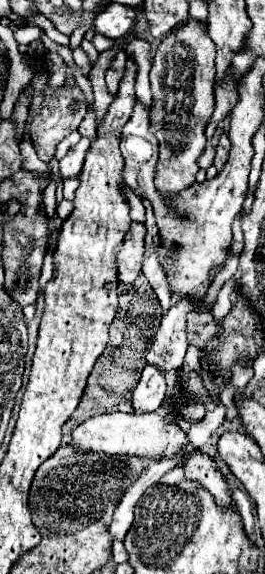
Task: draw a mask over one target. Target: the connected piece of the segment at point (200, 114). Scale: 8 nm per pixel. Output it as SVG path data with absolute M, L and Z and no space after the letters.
M189 18L183 26L167 34L153 58L151 66L151 126L159 140L159 160L155 186L161 194L173 194L189 188L199 170L197 158L205 150L205 128L215 104L215 44L207 34L207 26Z

